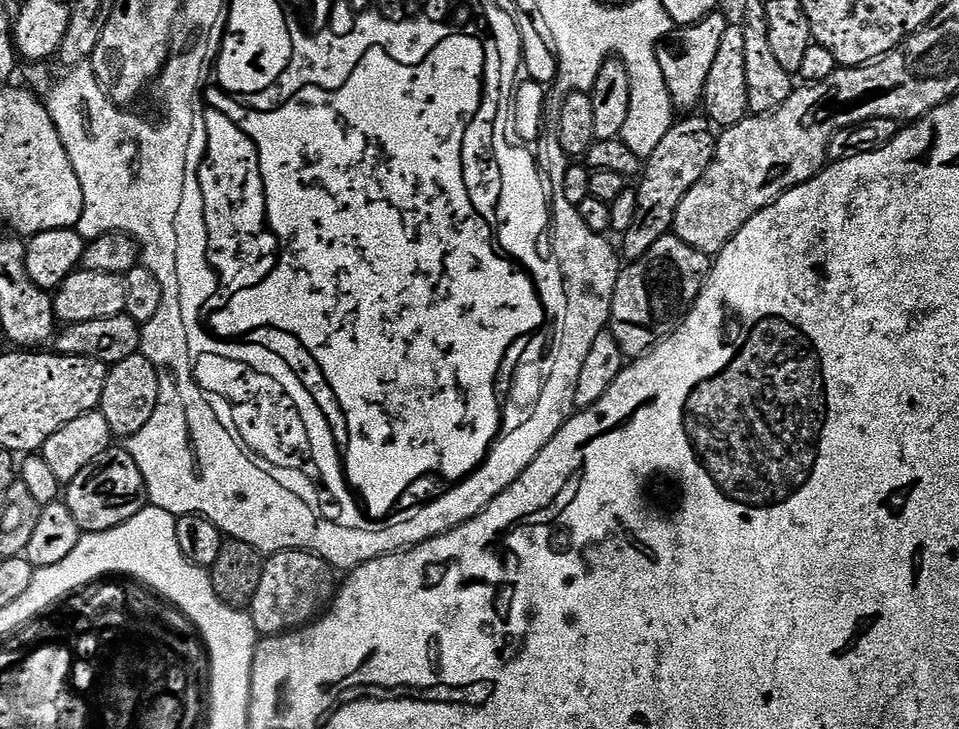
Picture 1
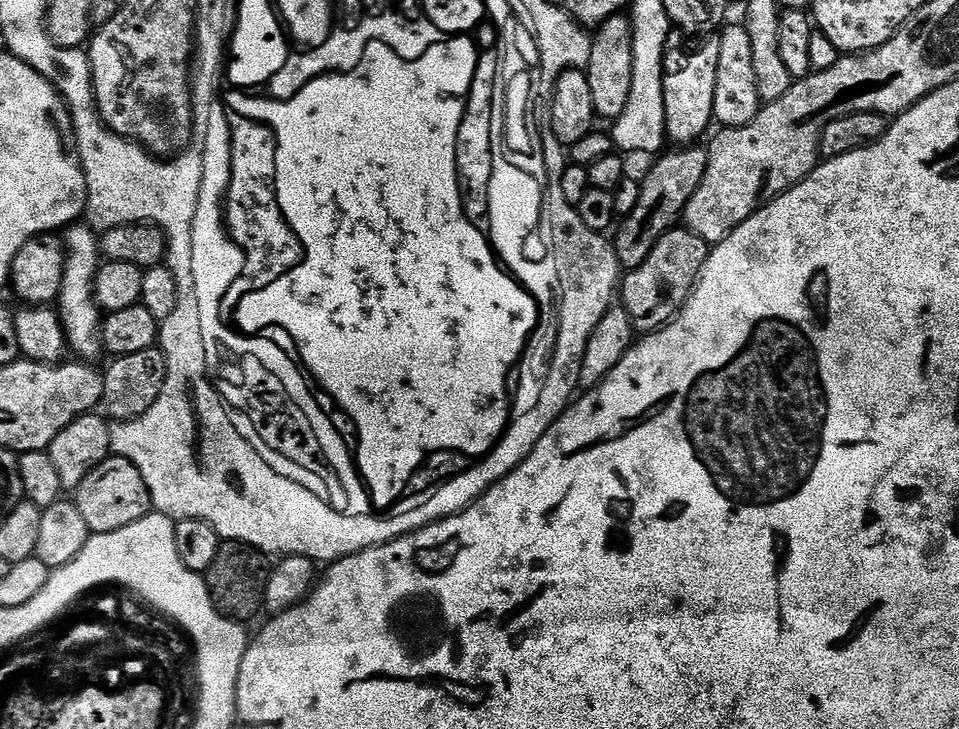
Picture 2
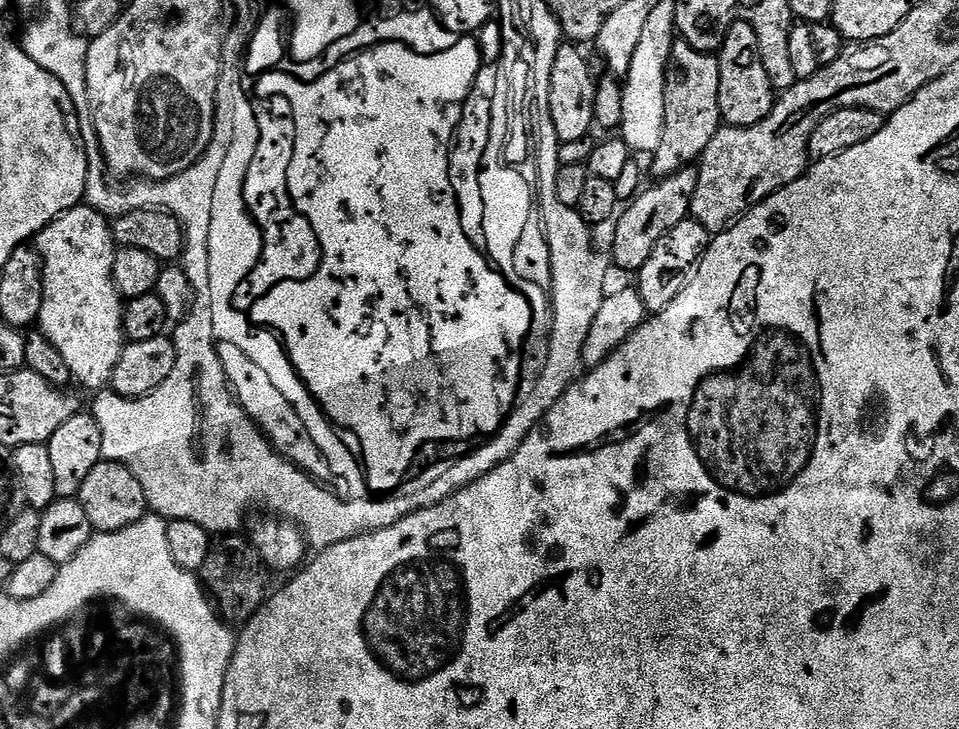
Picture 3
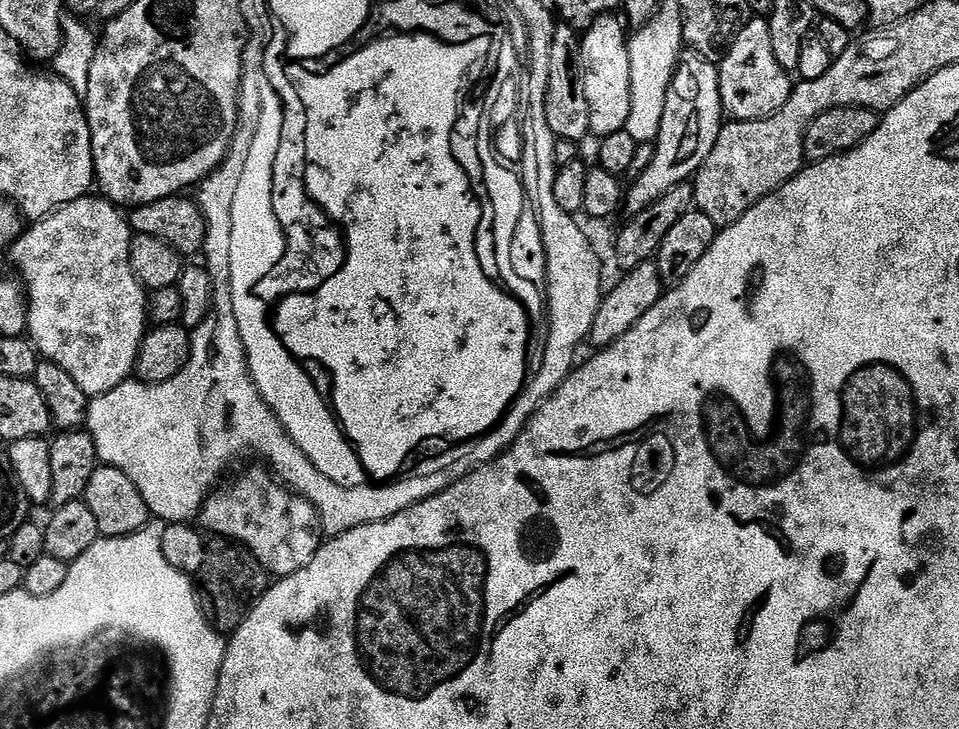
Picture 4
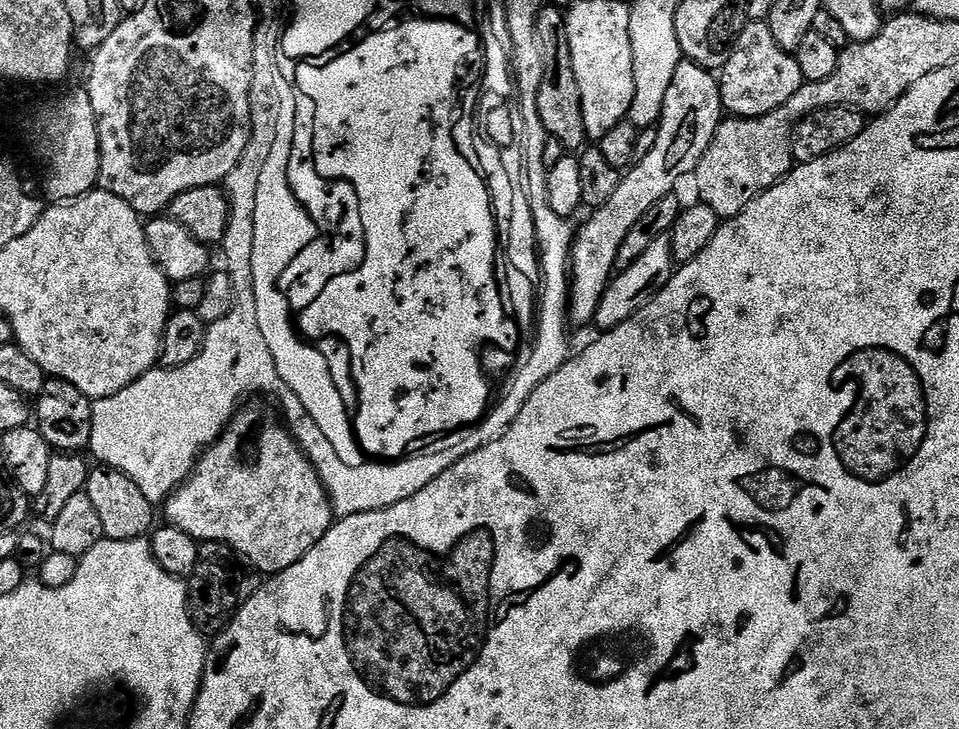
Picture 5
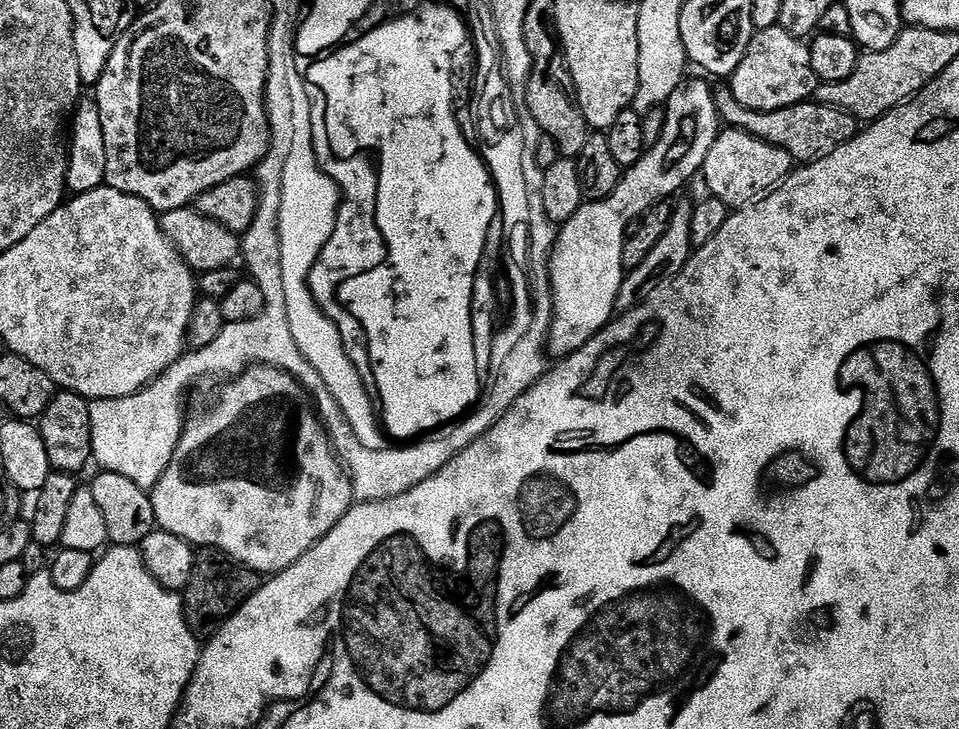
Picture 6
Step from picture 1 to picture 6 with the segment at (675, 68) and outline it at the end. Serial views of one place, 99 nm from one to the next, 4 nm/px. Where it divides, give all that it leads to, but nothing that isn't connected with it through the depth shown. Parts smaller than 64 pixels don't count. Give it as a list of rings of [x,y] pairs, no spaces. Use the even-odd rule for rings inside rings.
[[[685,78],[680,81],[664,108],[664,129],[655,146],[647,149],[644,157],[621,175],[620,185],[605,200],[588,200],[581,204],[574,218],[559,229],[548,262],[552,286],[552,326],[546,341],[549,357],[574,355],[610,323],[618,290],[626,275],[622,250],[634,218],[655,209],[695,172],[697,175],[703,169],[706,154],[722,128],[722,121],[716,115],[713,85],[704,80]]]

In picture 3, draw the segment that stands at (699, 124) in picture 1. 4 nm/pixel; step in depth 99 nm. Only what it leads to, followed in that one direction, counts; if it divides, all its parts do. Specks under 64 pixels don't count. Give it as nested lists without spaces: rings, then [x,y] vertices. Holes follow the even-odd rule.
[[[689,166],[652,182],[656,184],[649,183],[636,199],[615,217],[612,256],[610,252],[610,260],[615,267],[617,264],[624,272],[639,273],[640,268],[646,266],[650,254],[654,254],[654,246],[658,246],[658,242],[662,242],[662,238],[666,238],[666,234],[670,234],[670,230],[678,226],[678,222],[689,219],[694,202],[694,190],[698,190],[699,173],[699,167]]]

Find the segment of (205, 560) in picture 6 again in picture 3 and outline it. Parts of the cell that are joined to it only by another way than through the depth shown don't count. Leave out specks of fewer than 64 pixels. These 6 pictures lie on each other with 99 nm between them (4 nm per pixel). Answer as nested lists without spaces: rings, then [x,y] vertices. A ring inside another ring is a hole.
[[[224,534],[213,543],[210,554],[206,554],[198,579],[216,615],[229,626],[243,626],[249,624],[256,617],[256,611],[268,601],[274,576],[251,539],[244,537],[243,540],[240,534]]]

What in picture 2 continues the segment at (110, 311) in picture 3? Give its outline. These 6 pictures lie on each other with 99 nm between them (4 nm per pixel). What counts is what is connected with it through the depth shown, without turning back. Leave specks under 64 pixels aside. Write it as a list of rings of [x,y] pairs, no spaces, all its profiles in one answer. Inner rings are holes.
[[[77,222],[63,233],[62,239],[64,241],[64,277],[60,286],[60,295],[58,297],[58,315],[60,317],[60,325],[64,327],[64,334],[68,339],[69,349],[74,353],[77,352],[77,357],[83,358],[85,361],[95,361],[96,355],[101,355],[102,341],[100,338],[100,326],[102,323],[102,309],[96,302],[96,293],[94,291],[96,286],[96,271],[101,266],[102,257],[100,254],[100,246],[98,243],[97,233],[93,232],[91,228],[85,226],[83,223]]]

